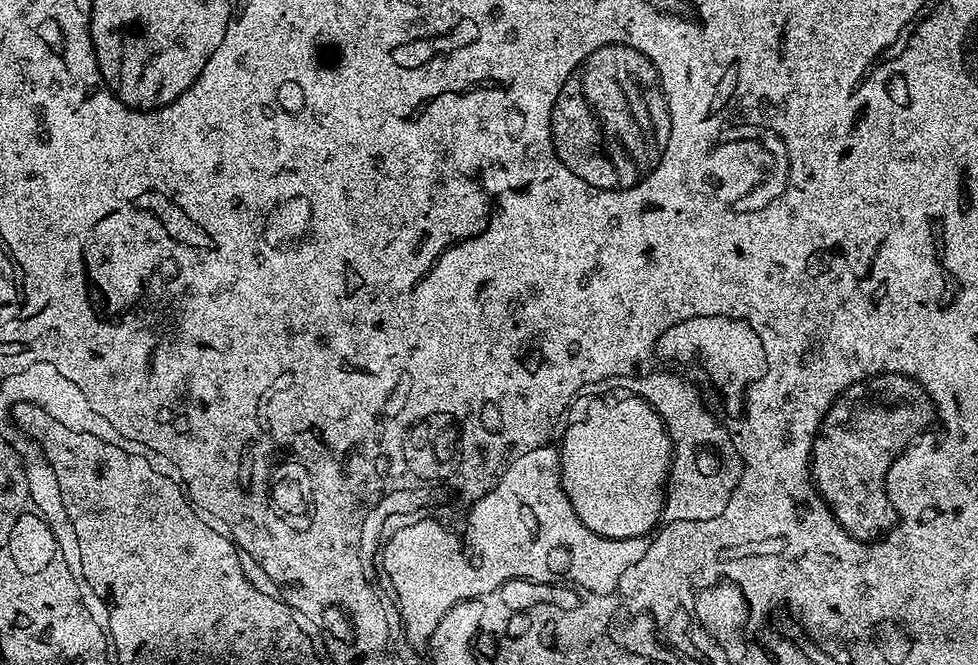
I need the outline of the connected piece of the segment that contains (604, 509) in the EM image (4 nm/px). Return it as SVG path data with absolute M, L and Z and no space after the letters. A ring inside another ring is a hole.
M631 394L621 395L621 400L616 400L613 404L596 404L593 408L588 408L584 412L581 420L576 420L568 429L565 427L562 432L560 444L560 456L558 463L560 466L560 481L566 490L566 498L570 498L570 506L574 506L574 514L583 522L591 532L599 536L605 536L611 540L629 540L639 536L649 535L659 525L664 510L664 501L666 499L666 485L672 467L672 440L668 436L666 426L662 418L651 408L650 405L639 396Z

